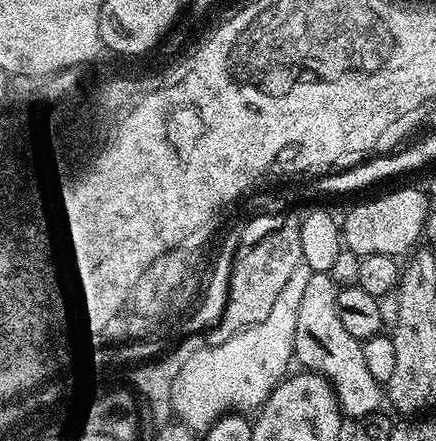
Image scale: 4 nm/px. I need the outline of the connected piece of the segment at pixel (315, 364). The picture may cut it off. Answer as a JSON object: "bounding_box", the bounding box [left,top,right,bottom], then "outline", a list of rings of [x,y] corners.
{"bounding_box":[294,271,384,421],"outline":[[[316,271],[308,277],[308,286],[300,300],[300,310],[296,316],[296,337],[294,338],[294,359],[302,362],[308,371],[323,375],[333,387],[343,416],[357,421],[366,415],[375,414],[384,403],[384,387],[368,369],[364,361],[361,342],[340,322],[338,293],[340,287],[324,271]]]}

